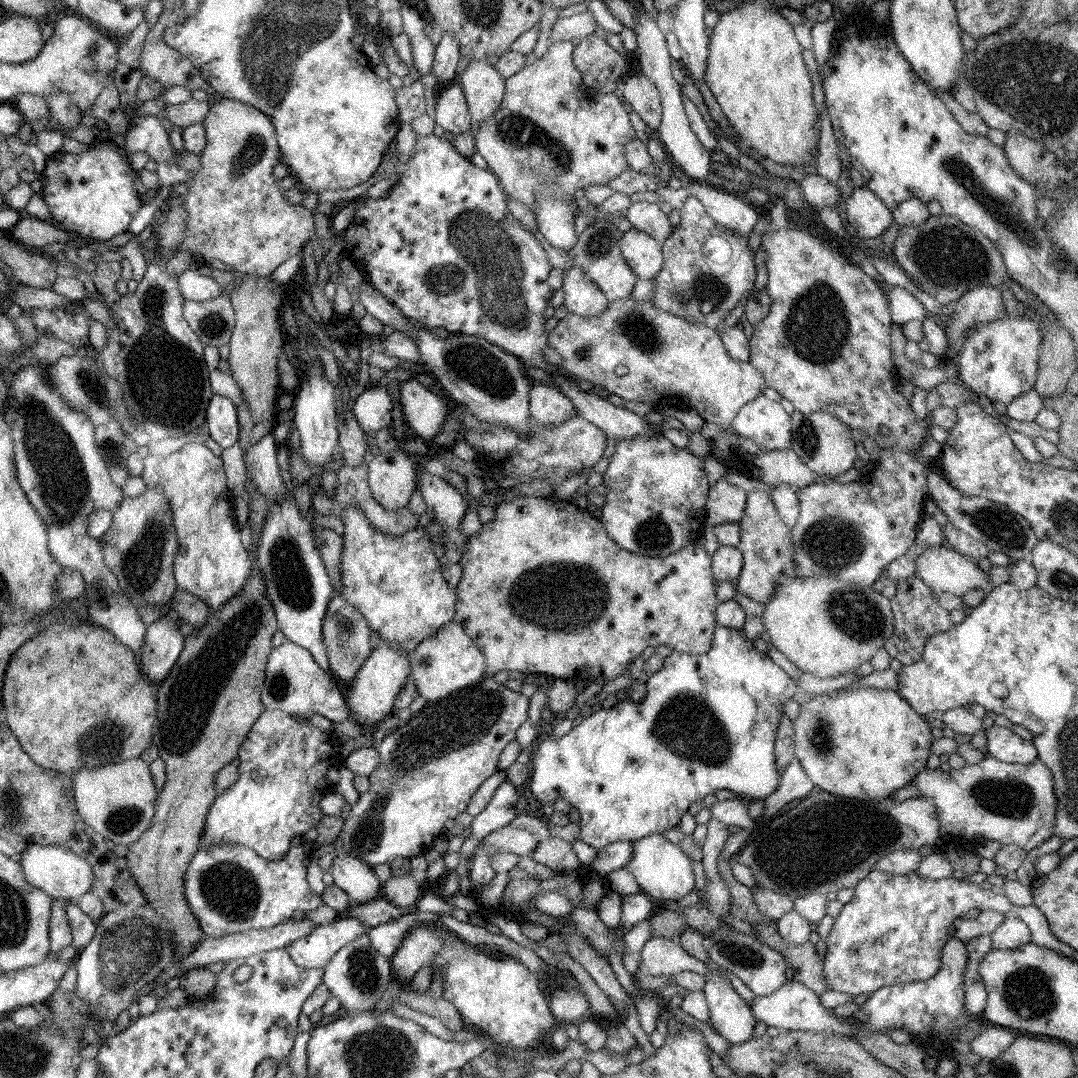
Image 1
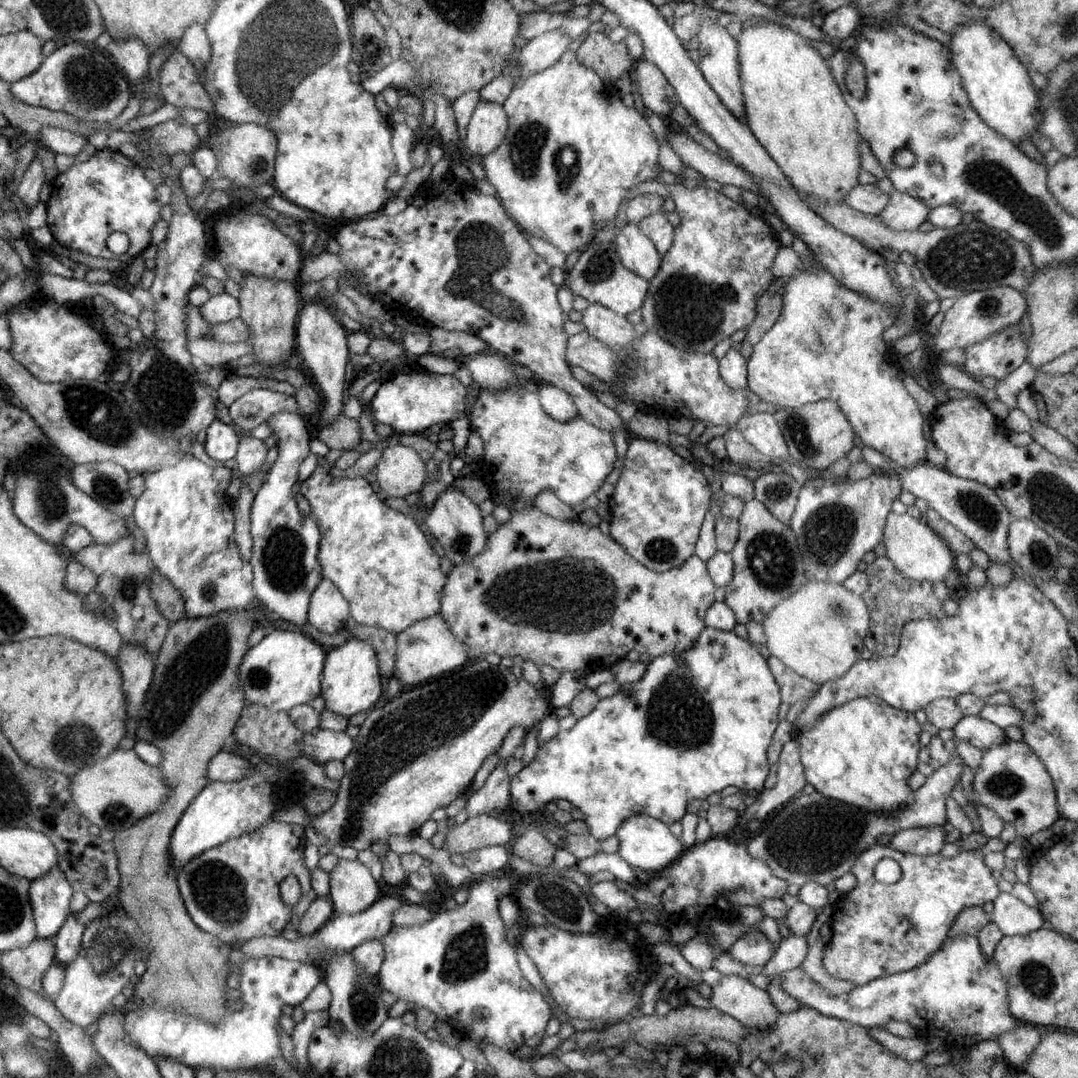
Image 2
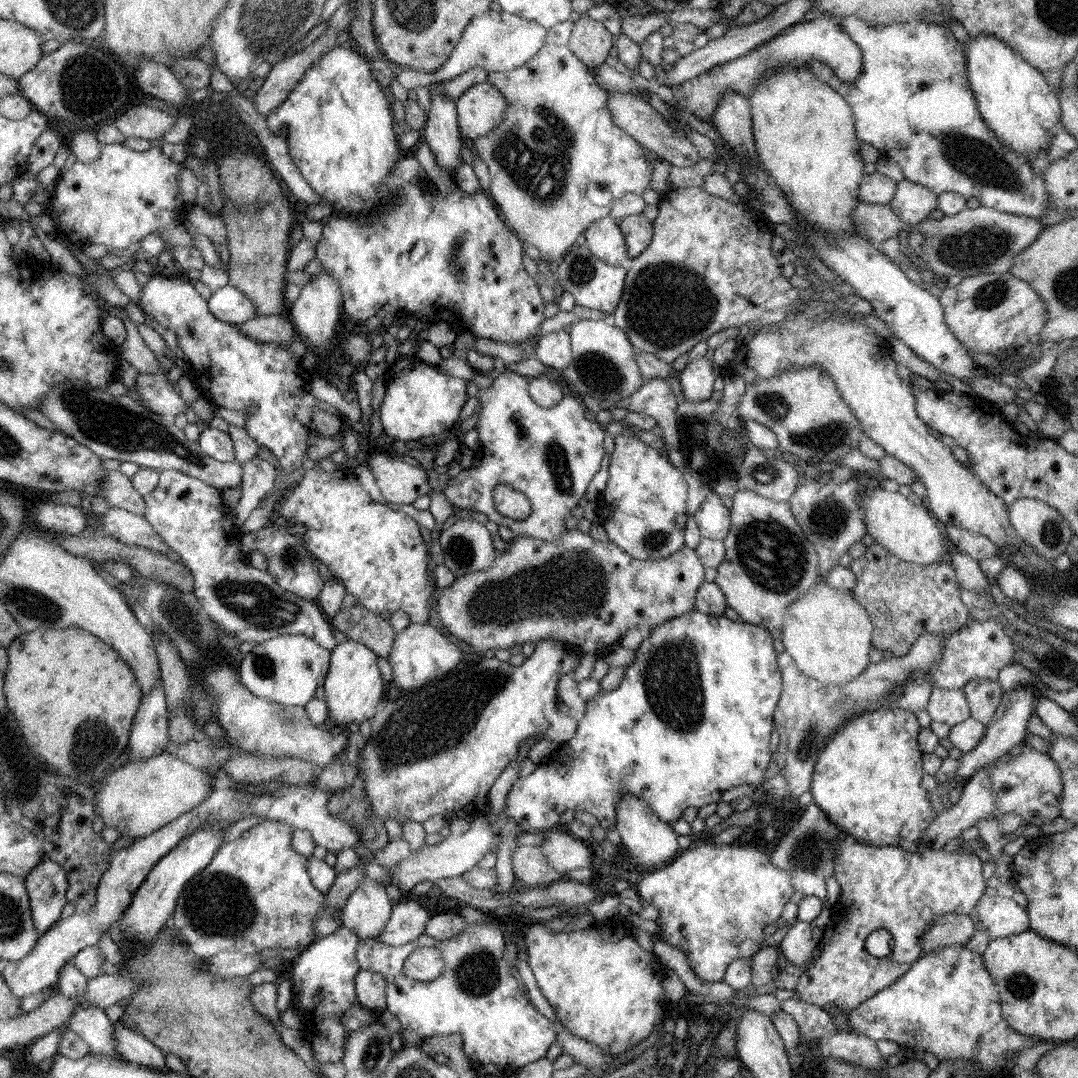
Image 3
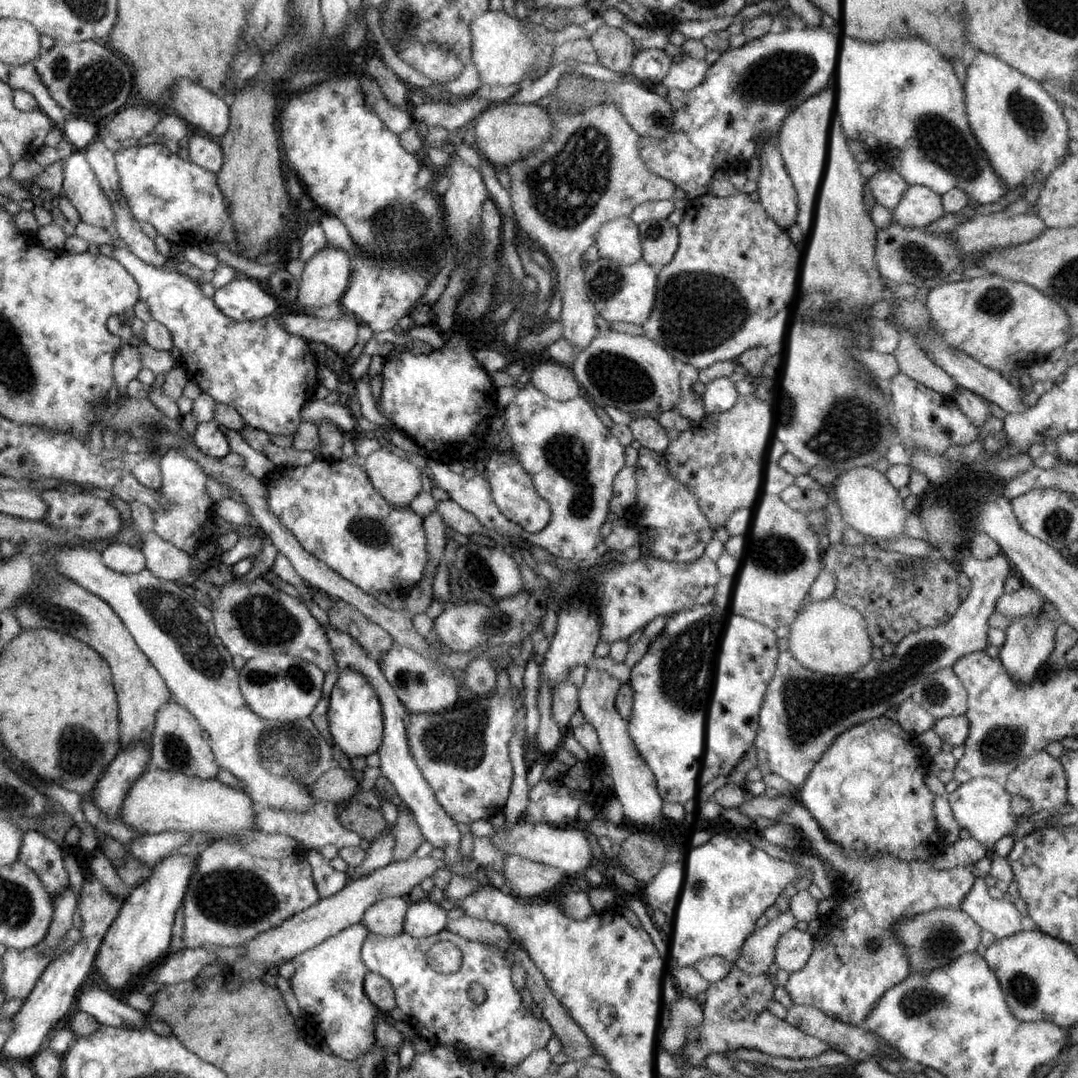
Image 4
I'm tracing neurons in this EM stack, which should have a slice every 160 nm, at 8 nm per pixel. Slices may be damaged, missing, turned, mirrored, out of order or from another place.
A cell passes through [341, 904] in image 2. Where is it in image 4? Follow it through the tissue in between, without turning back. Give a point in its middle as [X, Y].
[386, 919]

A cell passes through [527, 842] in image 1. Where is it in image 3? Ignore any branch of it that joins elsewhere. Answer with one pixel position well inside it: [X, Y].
[457, 855]

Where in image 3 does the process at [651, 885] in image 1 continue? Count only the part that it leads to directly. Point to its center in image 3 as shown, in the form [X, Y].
[647, 840]

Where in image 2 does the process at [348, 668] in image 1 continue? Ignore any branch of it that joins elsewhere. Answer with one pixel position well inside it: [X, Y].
[329, 610]

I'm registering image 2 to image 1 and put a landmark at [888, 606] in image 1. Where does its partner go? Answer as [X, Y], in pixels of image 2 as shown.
[868, 601]

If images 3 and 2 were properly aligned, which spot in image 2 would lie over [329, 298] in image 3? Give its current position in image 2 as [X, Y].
[331, 302]

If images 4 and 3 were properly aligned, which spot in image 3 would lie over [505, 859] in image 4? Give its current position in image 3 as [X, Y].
[494, 856]

